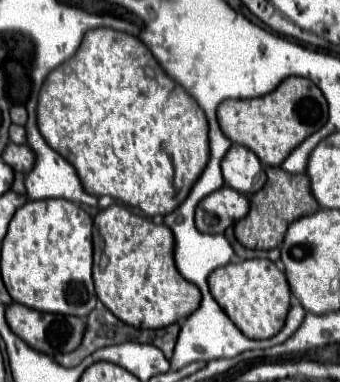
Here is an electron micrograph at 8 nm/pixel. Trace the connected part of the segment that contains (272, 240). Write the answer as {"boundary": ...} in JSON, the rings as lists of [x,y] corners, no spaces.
{"boundary":[[[266,167],[266,175],[268,175],[266,185],[258,193],[250,195],[248,215],[234,225],[236,239],[248,249],[274,249],[274,247],[278,247],[284,239],[288,225],[294,219],[310,215],[318,209],[318,203],[310,193],[310,181],[306,175],[290,175],[290,173],[282,171],[280,167]]]}

